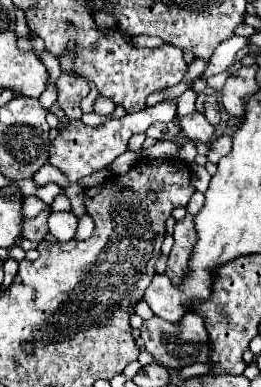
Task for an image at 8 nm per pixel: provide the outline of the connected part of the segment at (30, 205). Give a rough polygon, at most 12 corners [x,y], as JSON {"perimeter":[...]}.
{"perimeter":[[37,197],[24,200],[21,215],[33,218],[49,209],[47,203]]}

